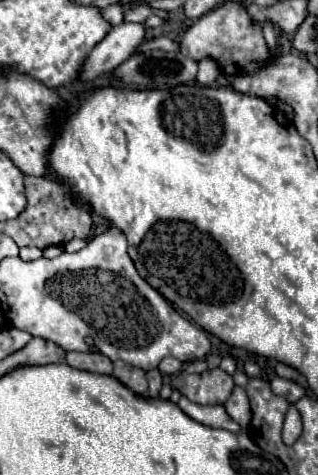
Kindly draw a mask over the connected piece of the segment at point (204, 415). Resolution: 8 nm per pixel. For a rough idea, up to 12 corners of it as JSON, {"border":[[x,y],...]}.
{"border":[[187,397],[179,407],[195,421],[233,433],[243,431],[223,405],[197,405]]}

